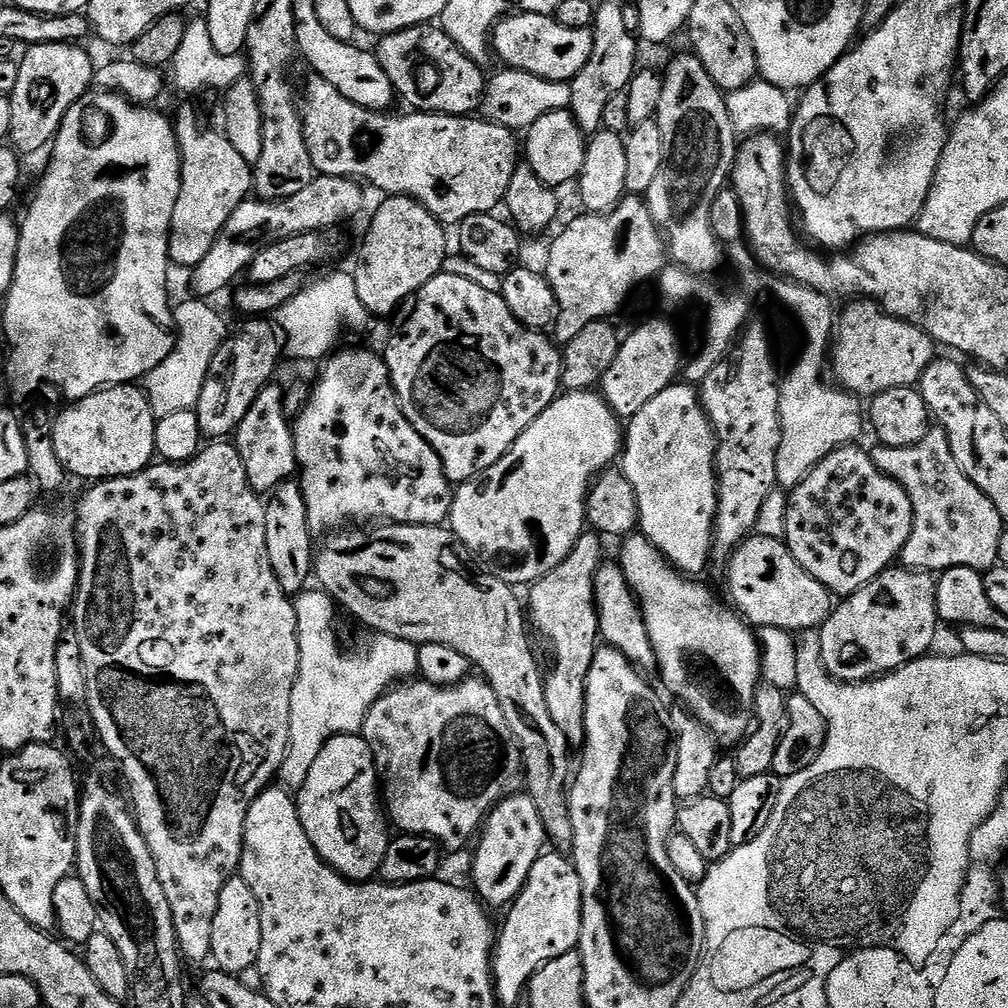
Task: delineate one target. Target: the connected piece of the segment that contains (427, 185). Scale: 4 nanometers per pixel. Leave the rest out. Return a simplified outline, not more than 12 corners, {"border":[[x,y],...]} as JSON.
{"border":[[312,74],[319,175],[409,196],[445,226],[495,213],[513,129],[358,106]]}

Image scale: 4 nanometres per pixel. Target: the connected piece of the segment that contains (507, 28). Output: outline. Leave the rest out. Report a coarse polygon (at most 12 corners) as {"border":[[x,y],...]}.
{"border":[[555,15],[497,20],[490,48],[504,68],[569,82],[590,59],[593,29]]}

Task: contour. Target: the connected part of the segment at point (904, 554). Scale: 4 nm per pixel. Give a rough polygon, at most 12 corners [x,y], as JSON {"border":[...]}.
{"border":[[948,435],[870,452],[906,490],[913,572],[1000,559],[1006,522],[962,474]]}

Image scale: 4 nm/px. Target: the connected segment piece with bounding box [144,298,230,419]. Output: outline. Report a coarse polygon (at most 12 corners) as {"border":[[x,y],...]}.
{"border":[[200,298],[173,309],[176,344],[144,380],[157,419],[195,407],[229,337]]}

